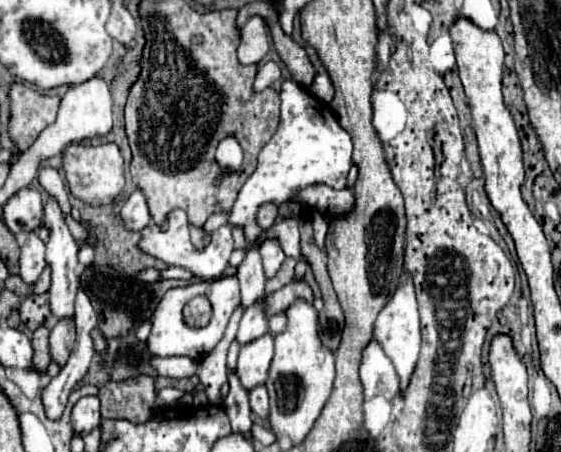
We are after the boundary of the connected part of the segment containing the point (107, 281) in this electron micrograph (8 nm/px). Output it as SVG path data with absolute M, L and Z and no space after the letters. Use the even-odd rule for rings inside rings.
M89 266L81 274L79 284L83 286L83 290L87 290L87 296L91 298L91 304L95 306L95 310L103 316L103 320L99 322L99 330L103 332L105 338L111 338L111 336L125 334L135 324L139 324L139 320L151 318L151 314L155 312L155 308L157 308L159 300L163 298L163 294L169 288L183 286L187 282L183 282L183 280L161 280L161 282L157 282L153 286L141 282L141 292L139 292L139 280L137 278L131 278L131 276L125 276L125 274L117 274L109 266Z

